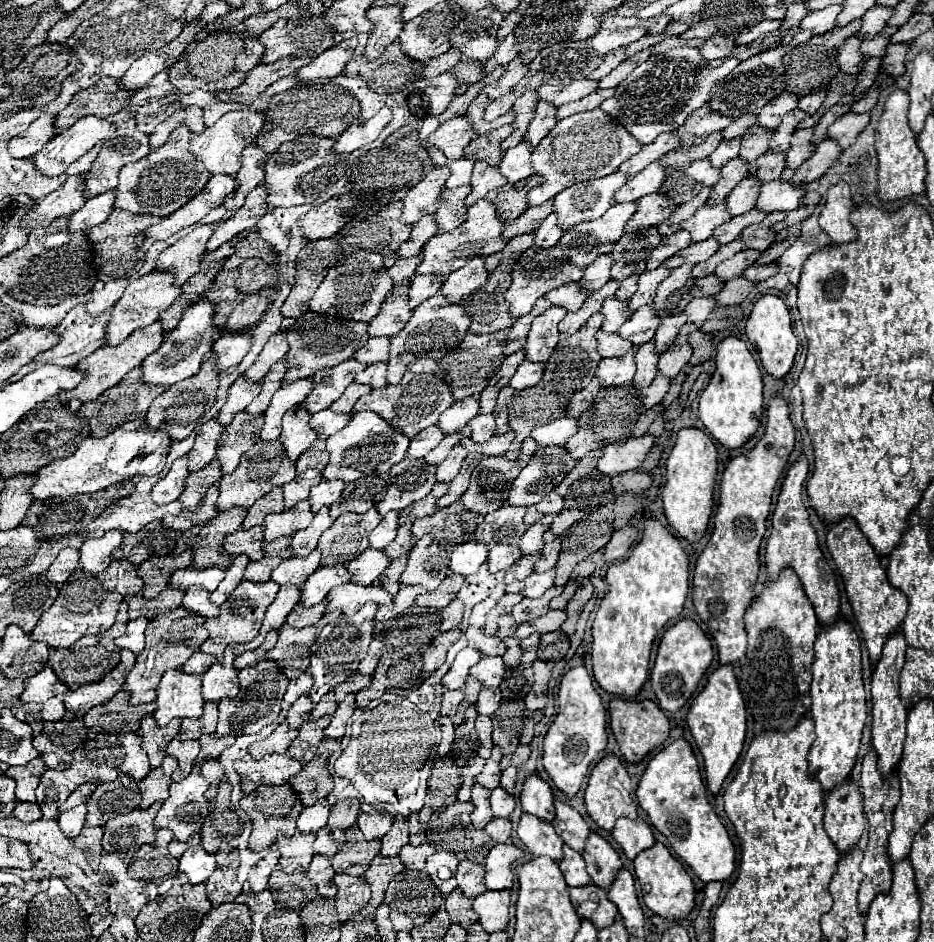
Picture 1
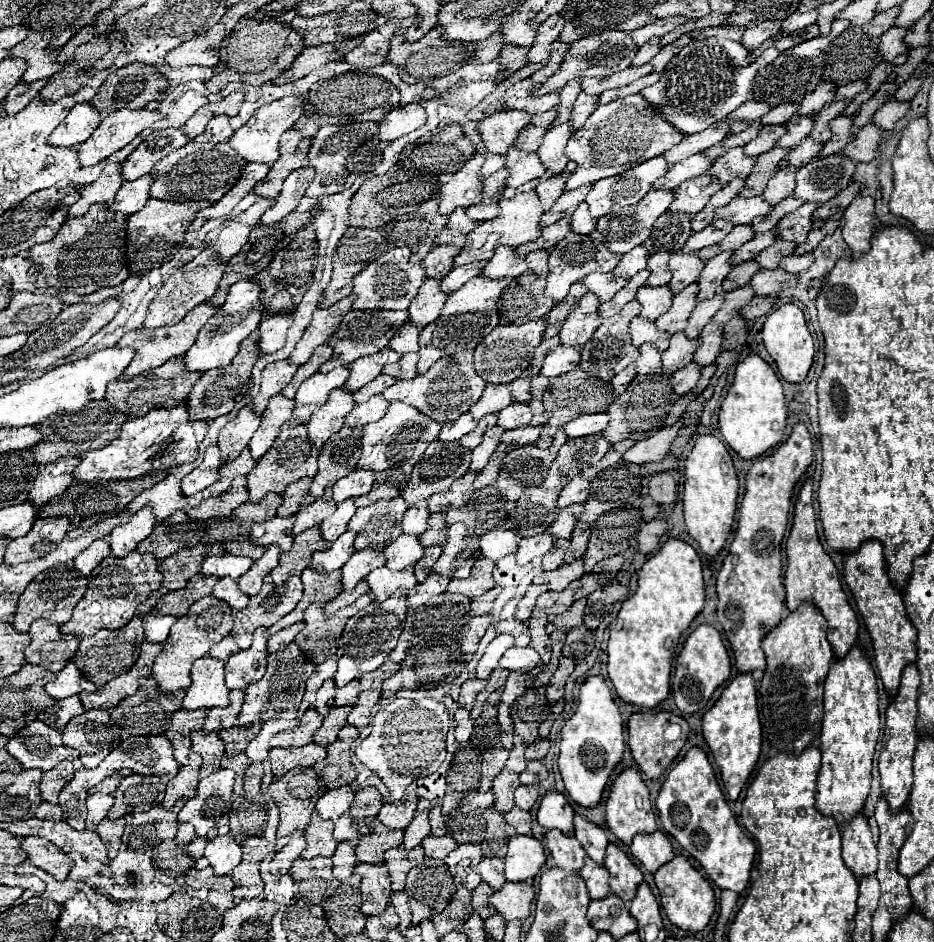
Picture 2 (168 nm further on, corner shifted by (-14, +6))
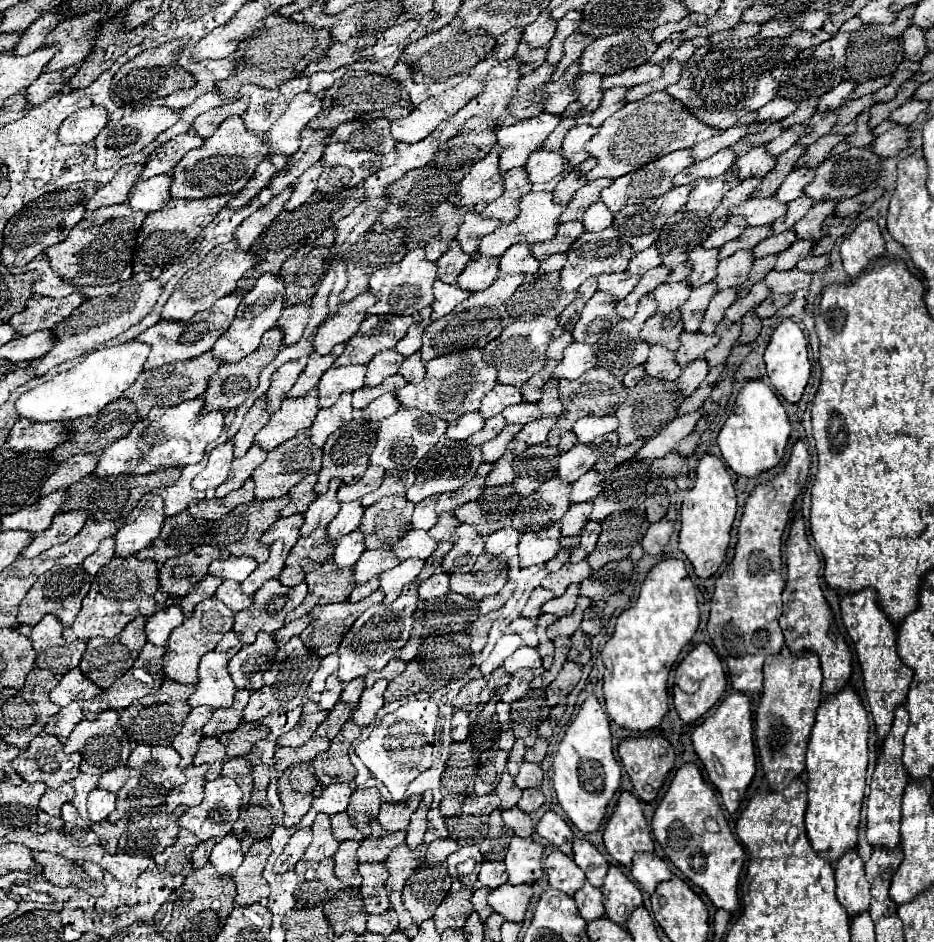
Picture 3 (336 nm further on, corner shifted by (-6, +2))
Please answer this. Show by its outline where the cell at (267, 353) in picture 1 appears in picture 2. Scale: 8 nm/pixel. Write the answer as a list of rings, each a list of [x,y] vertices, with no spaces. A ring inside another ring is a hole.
[[[348,295],[346,299],[338,301],[336,305],[328,307],[328,309],[316,309],[312,325],[306,329],[304,337],[298,341],[294,353],[290,355],[288,361],[296,363],[296,365],[304,365],[312,357],[314,349],[318,345],[328,343],[328,339],[338,331],[344,315],[348,311],[352,311],[354,301],[356,301],[356,295]]]

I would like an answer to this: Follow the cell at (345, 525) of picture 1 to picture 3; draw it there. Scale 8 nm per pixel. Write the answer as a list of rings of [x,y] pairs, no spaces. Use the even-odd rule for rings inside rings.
[[[404,495],[384,497],[378,503],[366,507],[358,527],[358,531],[364,533],[366,549],[394,545],[412,529],[412,511],[414,503],[410,503]]]

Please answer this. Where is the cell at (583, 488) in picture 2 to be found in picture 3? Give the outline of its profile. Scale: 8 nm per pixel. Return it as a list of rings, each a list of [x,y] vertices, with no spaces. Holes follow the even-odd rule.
[[[588,471],[584,473],[578,481],[572,483],[572,493],[570,493],[570,501],[572,503],[580,503],[580,501],[590,501],[594,499],[600,491],[602,491],[602,475],[596,471]]]

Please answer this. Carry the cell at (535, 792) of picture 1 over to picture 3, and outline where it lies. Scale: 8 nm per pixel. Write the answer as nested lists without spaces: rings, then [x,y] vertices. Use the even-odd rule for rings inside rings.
[[[546,811],[544,817],[536,825],[536,833],[544,839],[548,839],[554,847],[558,847],[562,853],[572,855],[572,831],[568,823],[556,815],[554,811]]]

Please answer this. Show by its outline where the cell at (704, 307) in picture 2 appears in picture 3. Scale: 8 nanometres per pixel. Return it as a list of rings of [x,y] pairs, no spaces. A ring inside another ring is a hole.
[[[724,289],[720,293],[716,293],[716,297],[712,297],[712,301],[708,303],[708,309],[704,313],[704,321],[700,323],[700,333],[710,335],[714,331],[714,327],[722,321],[724,311],[736,301],[736,289]]]

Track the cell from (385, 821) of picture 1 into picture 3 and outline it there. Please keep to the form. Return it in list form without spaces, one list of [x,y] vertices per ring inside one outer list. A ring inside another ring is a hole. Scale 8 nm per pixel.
[[[412,795],[410,797],[410,809],[398,809],[396,805],[390,803],[382,803],[380,813],[378,813],[378,823],[382,829],[386,831],[400,831],[408,827],[410,815],[416,811],[416,807],[420,805],[420,797]]]

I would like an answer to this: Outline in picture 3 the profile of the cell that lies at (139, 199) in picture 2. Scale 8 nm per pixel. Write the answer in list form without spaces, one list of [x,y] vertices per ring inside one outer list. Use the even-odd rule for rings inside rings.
[[[156,175],[146,181],[138,181],[132,193],[128,195],[126,203],[132,205],[132,209],[136,211],[146,211],[146,213],[156,211],[166,201],[170,201],[168,187],[170,187],[170,175]]]

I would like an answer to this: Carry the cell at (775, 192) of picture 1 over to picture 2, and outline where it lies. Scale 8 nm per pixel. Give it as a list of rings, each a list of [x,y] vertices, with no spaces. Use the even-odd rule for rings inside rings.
[[[844,153],[818,157],[798,169],[798,185],[794,197],[822,205],[852,183],[854,171],[856,161],[848,159]]]

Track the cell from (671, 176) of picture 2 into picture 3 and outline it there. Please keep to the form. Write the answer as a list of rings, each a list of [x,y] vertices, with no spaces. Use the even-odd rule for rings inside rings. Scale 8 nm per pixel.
[[[722,149],[722,151],[714,153],[712,157],[708,157],[704,161],[696,161],[690,167],[686,167],[680,175],[674,177],[674,185],[692,183],[700,177],[718,177],[720,173],[724,173],[732,167],[734,159],[736,159],[736,155],[730,149]]]

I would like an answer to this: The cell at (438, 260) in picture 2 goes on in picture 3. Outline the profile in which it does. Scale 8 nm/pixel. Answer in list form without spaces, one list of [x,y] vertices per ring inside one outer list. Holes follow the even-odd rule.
[[[452,245],[438,261],[438,279],[444,283],[456,283],[456,277],[470,263],[470,255],[466,255],[458,245]]]

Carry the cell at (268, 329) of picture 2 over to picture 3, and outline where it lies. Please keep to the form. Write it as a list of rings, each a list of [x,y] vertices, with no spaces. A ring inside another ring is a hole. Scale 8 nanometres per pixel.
[[[298,303],[298,305],[284,309],[284,313],[280,315],[280,321],[278,321],[278,329],[284,333],[286,347],[294,345],[302,337],[308,317],[310,317],[310,307],[306,303]]]

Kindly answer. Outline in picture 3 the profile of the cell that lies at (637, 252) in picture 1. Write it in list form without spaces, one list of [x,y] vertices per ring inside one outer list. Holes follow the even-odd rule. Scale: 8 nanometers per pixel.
[[[674,213],[672,219],[664,225],[658,241],[654,243],[660,251],[666,251],[662,257],[662,265],[670,269],[668,283],[678,283],[688,277],[690,267],[684,265],[688,257],[688,249],[698,247],[714,229],[708,227],[710,213]]]

